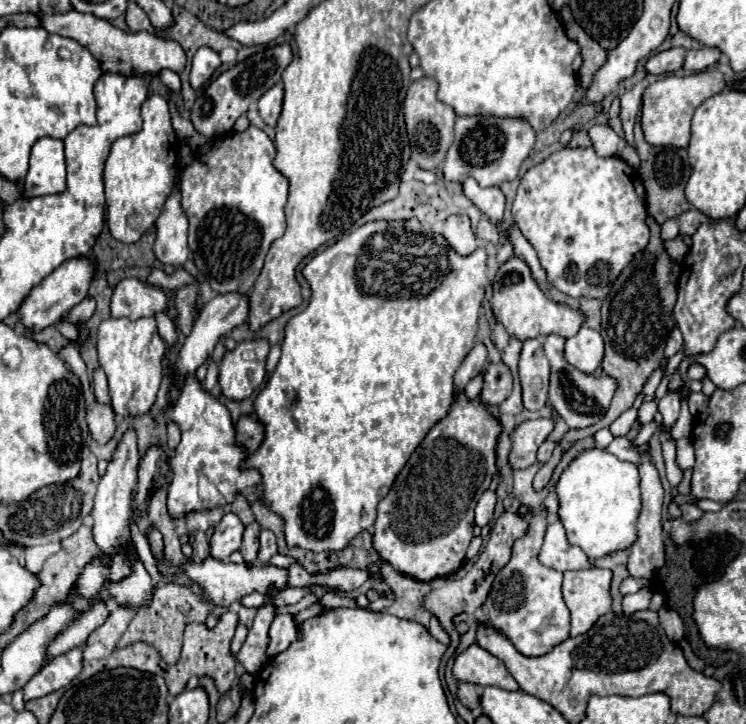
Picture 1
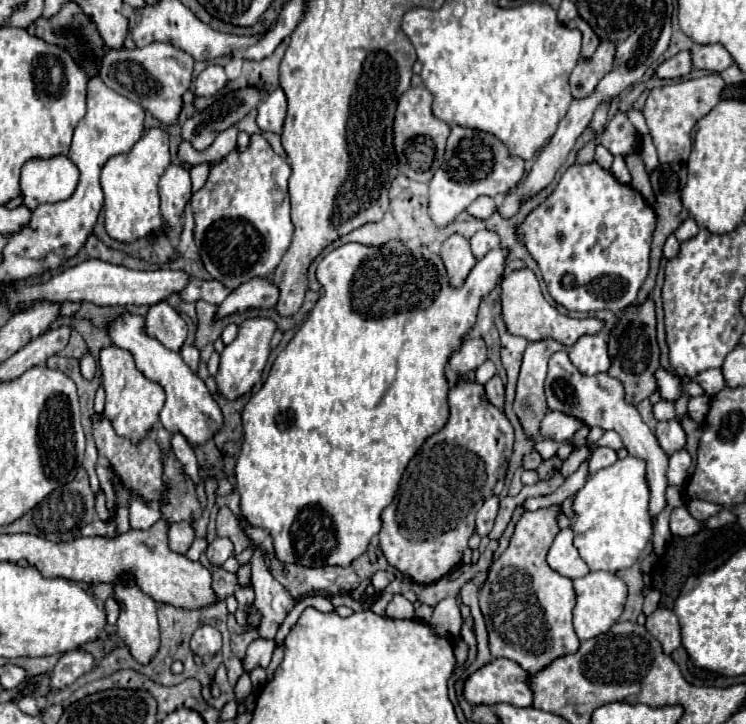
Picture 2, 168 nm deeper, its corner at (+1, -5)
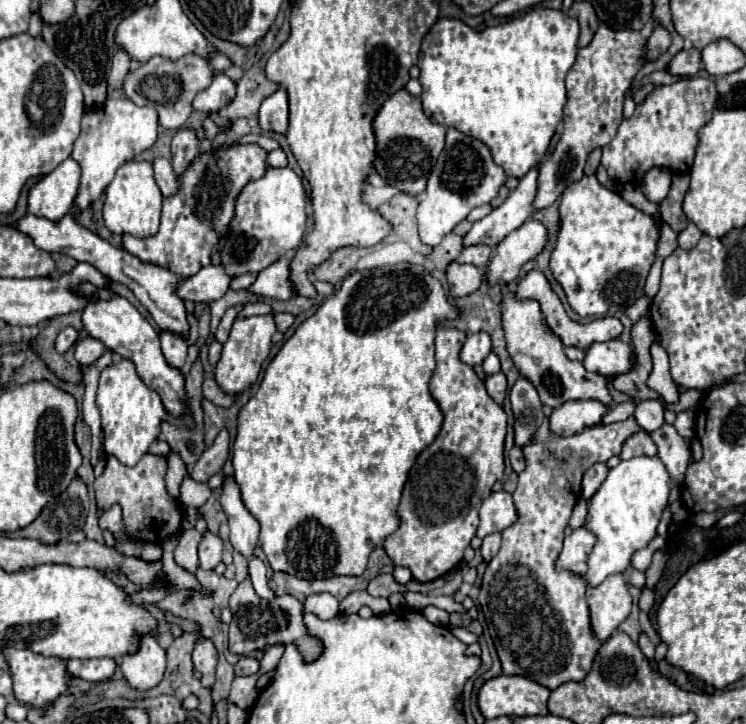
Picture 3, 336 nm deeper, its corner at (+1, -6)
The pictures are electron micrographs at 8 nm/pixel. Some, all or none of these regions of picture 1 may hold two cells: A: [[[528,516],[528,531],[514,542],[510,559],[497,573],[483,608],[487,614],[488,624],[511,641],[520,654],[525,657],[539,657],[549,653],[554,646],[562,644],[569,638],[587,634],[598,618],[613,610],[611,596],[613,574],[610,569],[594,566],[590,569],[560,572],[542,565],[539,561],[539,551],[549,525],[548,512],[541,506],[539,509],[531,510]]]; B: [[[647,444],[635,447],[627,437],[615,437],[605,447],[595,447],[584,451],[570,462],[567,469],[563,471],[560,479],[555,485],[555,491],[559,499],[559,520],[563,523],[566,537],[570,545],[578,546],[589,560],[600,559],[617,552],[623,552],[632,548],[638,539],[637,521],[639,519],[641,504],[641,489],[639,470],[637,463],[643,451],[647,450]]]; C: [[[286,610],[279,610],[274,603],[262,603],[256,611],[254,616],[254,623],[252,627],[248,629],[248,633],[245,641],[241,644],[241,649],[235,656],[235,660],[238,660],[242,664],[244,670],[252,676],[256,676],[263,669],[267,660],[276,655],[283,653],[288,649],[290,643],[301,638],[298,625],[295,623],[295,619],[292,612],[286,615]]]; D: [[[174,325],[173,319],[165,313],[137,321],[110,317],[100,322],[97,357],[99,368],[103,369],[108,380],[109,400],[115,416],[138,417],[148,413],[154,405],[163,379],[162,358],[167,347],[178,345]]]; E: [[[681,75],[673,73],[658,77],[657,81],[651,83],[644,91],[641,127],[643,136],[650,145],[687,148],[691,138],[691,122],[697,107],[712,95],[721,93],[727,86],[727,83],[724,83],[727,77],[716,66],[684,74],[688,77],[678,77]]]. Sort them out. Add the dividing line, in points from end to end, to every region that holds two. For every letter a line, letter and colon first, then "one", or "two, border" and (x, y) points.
A: two, border (563, 572), (561, 593), (570, 613), (570, 637)
B: two, border (604, 449), (622, 460), (636, 464)
C: two, border (279, 610), (267, 631), (268, 642), (264, 652), (268, 658)
D: two, border (155, 318), (157, 334), (167, 346)
E: one

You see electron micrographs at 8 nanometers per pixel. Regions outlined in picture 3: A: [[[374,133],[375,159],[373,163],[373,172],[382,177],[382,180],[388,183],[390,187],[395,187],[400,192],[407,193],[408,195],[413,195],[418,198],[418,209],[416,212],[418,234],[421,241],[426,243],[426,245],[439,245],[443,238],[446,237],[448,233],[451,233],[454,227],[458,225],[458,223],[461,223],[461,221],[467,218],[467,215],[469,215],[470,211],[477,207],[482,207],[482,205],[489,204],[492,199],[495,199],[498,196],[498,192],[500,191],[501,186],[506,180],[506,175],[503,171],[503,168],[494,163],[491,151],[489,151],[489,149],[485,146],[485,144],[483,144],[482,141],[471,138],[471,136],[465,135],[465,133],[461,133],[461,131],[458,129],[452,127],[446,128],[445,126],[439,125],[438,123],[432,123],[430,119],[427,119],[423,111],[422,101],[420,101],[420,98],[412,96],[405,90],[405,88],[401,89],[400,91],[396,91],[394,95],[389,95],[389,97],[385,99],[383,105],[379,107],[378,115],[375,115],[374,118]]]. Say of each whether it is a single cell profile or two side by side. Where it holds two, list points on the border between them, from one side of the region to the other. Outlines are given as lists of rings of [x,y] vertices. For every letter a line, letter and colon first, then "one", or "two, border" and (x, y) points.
A: two, border (446, 128), (444, 145), (436, 158), (436, 163), (426, 178), (425, 188), (416, 196)

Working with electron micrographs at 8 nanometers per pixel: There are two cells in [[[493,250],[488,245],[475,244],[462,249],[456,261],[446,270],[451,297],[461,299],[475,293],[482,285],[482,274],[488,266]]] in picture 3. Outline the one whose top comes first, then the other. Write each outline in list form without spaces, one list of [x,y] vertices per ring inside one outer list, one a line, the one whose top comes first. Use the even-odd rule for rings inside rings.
[[[475,244],[462,249],[456,263],[475,265],[475,267],[485,270],[493,250],[488,245]]]
[[[451,262],[446,270],[451,297],[461,299],[475,293],[482,285],[483,271],[475,265]]]

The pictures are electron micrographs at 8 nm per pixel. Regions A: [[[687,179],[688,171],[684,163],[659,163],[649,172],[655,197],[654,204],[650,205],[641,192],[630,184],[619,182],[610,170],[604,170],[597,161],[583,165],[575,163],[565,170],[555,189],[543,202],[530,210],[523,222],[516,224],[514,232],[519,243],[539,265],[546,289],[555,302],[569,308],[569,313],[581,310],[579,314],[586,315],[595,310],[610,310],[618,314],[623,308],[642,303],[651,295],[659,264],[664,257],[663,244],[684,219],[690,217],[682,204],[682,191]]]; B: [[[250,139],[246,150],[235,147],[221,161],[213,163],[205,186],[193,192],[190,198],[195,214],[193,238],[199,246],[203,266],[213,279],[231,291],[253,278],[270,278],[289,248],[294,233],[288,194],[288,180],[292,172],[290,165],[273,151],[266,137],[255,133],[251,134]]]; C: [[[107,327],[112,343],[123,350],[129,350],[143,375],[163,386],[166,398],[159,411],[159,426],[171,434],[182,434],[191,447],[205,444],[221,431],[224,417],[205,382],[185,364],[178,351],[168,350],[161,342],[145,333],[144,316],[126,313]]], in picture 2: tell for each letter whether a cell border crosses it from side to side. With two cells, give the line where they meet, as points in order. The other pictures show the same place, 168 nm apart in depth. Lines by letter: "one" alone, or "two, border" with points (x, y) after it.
A: two, border (652, 205), (655, 227), (650, 243), (648, 271), (636, 295), (636, 302)
B: one
C: one

